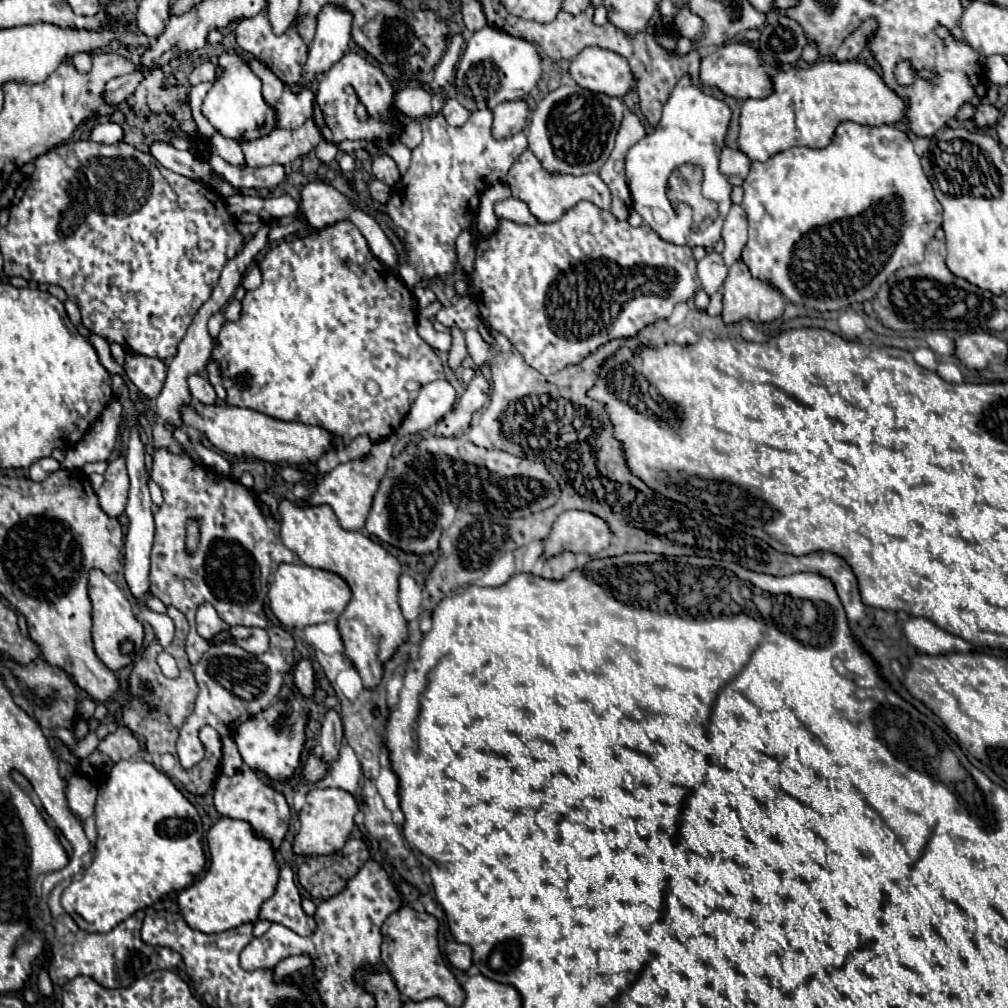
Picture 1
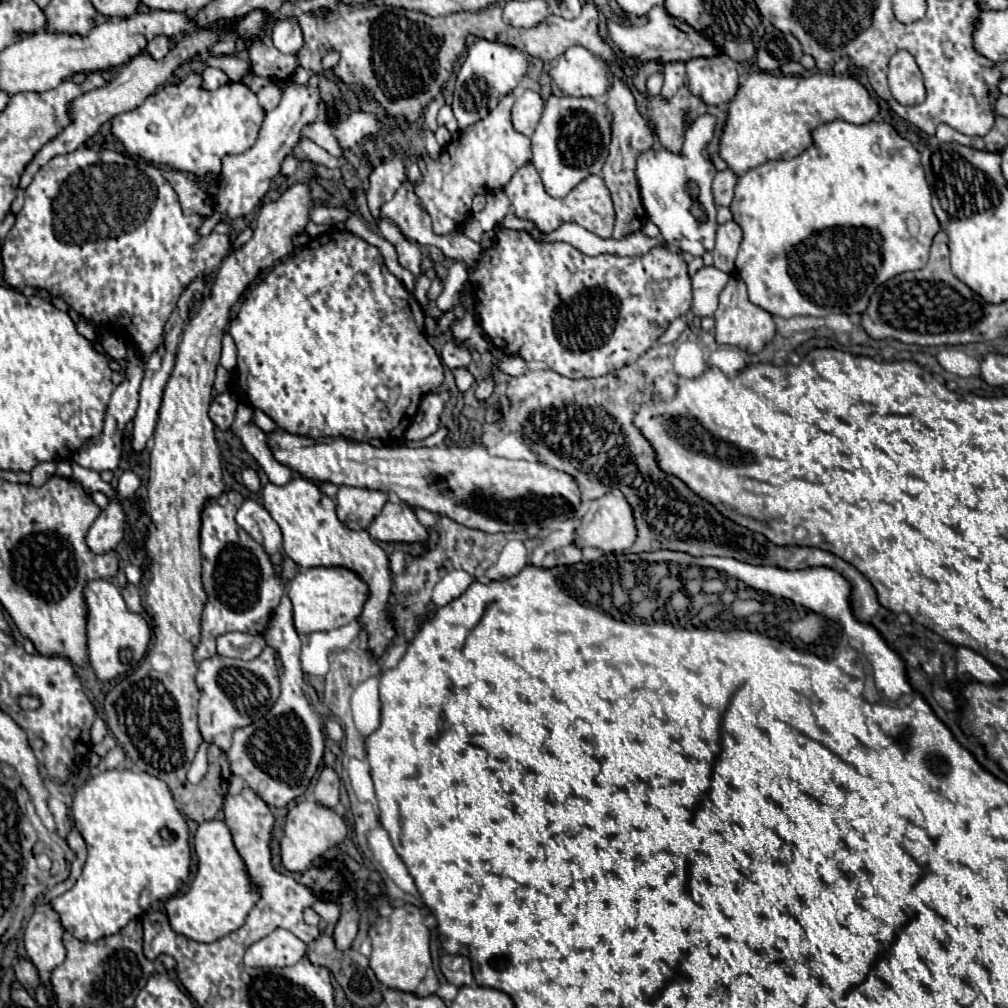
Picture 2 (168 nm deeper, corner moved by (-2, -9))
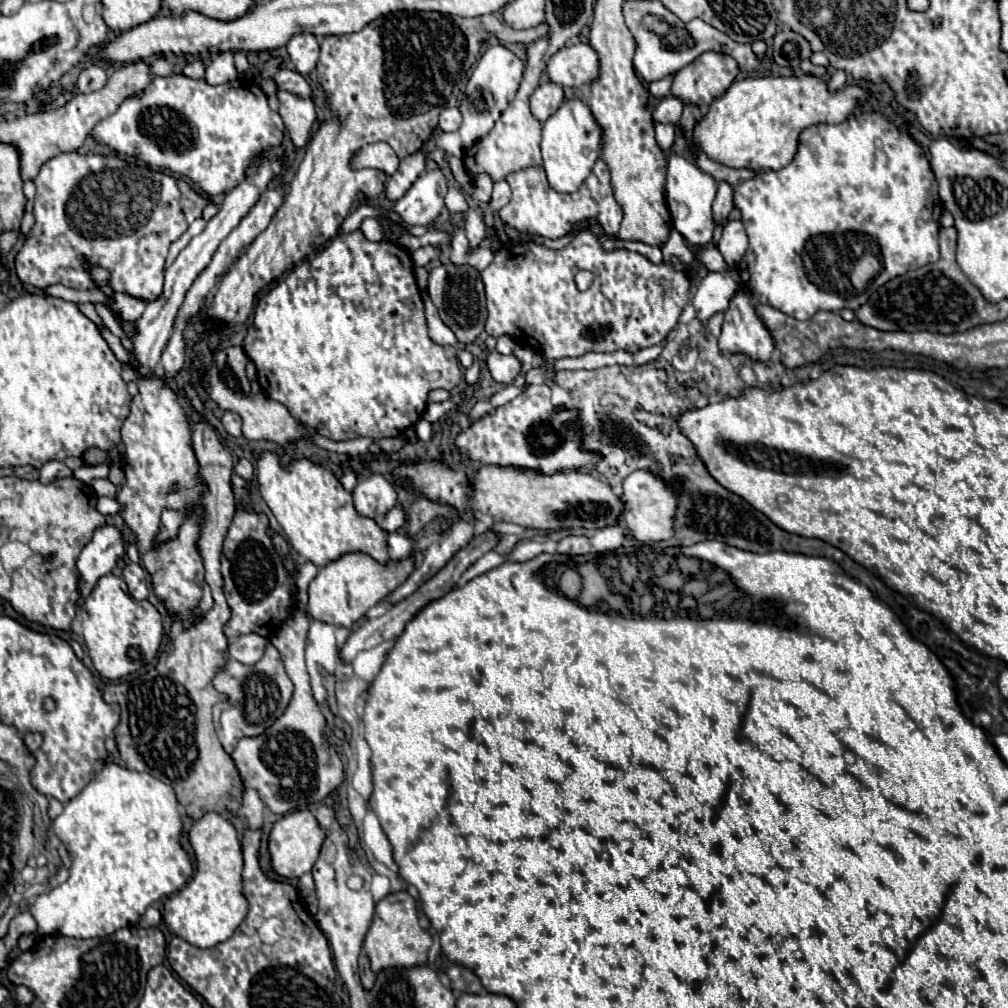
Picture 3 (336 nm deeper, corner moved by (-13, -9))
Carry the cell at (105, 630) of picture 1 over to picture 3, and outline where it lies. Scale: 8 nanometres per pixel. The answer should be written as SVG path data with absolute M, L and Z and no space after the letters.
M113 573L97 581L93 591L79 605L79 615L83 619L83 637L91 661L99 675L111 681L151 663L163 641L163 619L159 611L149 601L133 599L125 581Z

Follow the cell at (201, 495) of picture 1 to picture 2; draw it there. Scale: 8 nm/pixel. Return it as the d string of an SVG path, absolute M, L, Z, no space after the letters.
M210 499L210 503L202 511L200 539L202 557L208 561L208 571L204 571L204 589L208 593L208 603L202 613L202 643L196 647L196 661L212 657L216 653L216 637L224 633L240 631L260 635L268 627L270 613L280 603L284 587L298 573L294 561L284 556L283 571L280 577L276 577L274 567L260 543L248 537L248 533L244 533L236 523L232 523L232 527L228 527L226 523L212 523L214 503L220 503L220 499Z

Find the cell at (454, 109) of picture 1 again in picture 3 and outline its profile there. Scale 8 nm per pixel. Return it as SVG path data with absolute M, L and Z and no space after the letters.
M451 107L451 109L443 109L441 115L439 115L439 127L443 131L457 131L463 123L463 117L461 117L461 111L457 107Z

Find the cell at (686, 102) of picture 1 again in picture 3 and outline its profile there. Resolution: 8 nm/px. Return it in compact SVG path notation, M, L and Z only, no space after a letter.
M671 155L667 161L667 179L665 179L665 199L671 213L673 227L685 237L691 245L707 245L713 239L715 219L713 219L713 199L717 195L717 181L701 171L693 161L687 161L679 155Z

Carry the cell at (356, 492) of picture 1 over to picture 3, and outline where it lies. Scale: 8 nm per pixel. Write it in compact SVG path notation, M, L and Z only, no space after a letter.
M373 473L357 483L357 487L353 489L353 501L361 517L381 521L387 511L395 507L397 491L393 483L389 483L389 479Z

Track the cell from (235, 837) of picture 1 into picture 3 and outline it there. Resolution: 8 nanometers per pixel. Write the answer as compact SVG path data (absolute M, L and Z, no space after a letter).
M217 813L203 815L189 831L189 841L197 857L197 871L191 881L165 901L163 919L173 935L183 937L195 947L213 947L227 941L247 917L247 899L243 895L243 855L237 829Z

